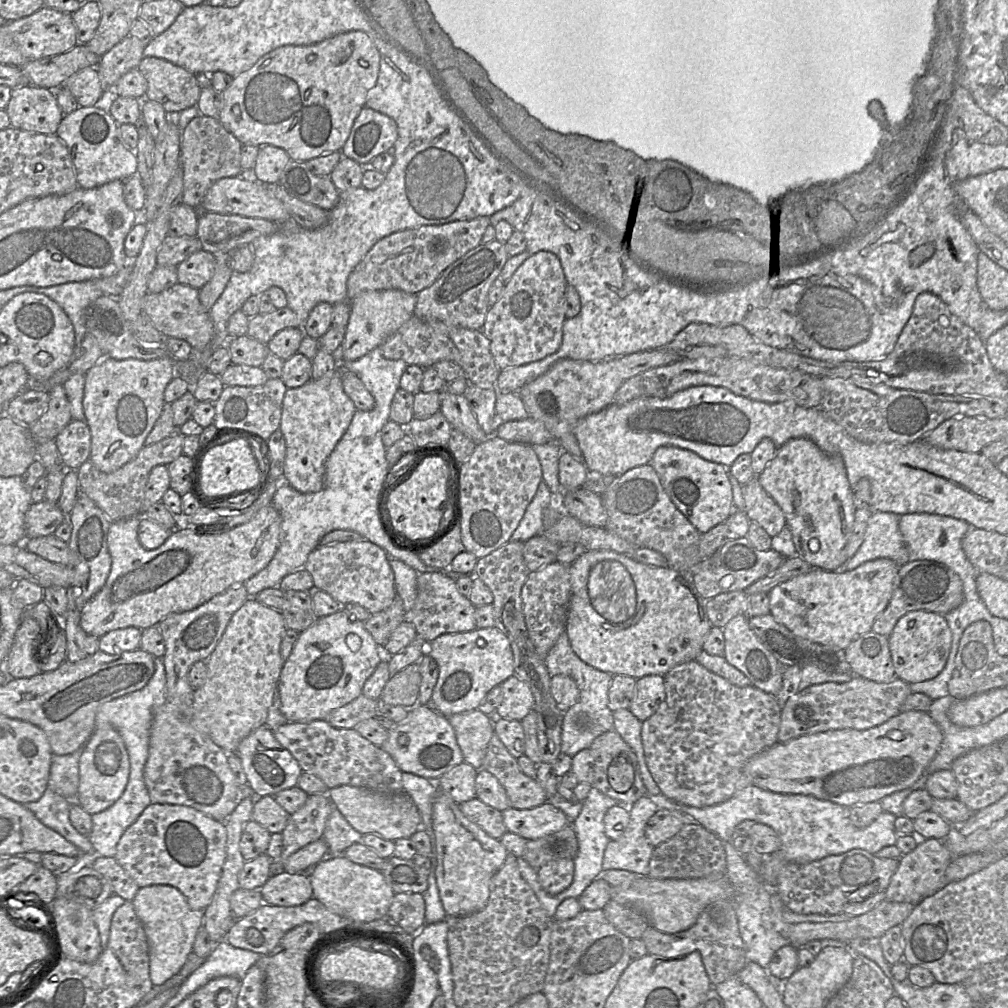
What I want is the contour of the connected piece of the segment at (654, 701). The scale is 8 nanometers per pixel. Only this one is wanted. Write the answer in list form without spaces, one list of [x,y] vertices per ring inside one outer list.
[[[664,676],[638,678],[629,710],[641,721],[654,715],[666,699]]]

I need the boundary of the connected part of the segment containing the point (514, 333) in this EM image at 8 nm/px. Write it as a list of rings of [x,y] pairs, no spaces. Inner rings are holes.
[[[552,252],[531,255],[515,271],[501,299],[490,307],[482,328],[500,370],[539,361],[560,348],[567,319],[564,311],[567,286],[560,260]]]

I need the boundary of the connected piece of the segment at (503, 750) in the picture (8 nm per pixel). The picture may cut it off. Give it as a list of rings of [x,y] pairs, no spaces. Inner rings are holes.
[[[494,733],[482,763],[482,770],[492,773],[505,788],[511,807],[529,809],[549,801],[542,783],[525,775],[518,760]]]

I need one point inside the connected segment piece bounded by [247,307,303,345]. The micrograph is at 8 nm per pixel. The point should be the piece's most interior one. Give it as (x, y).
(262, 327)

